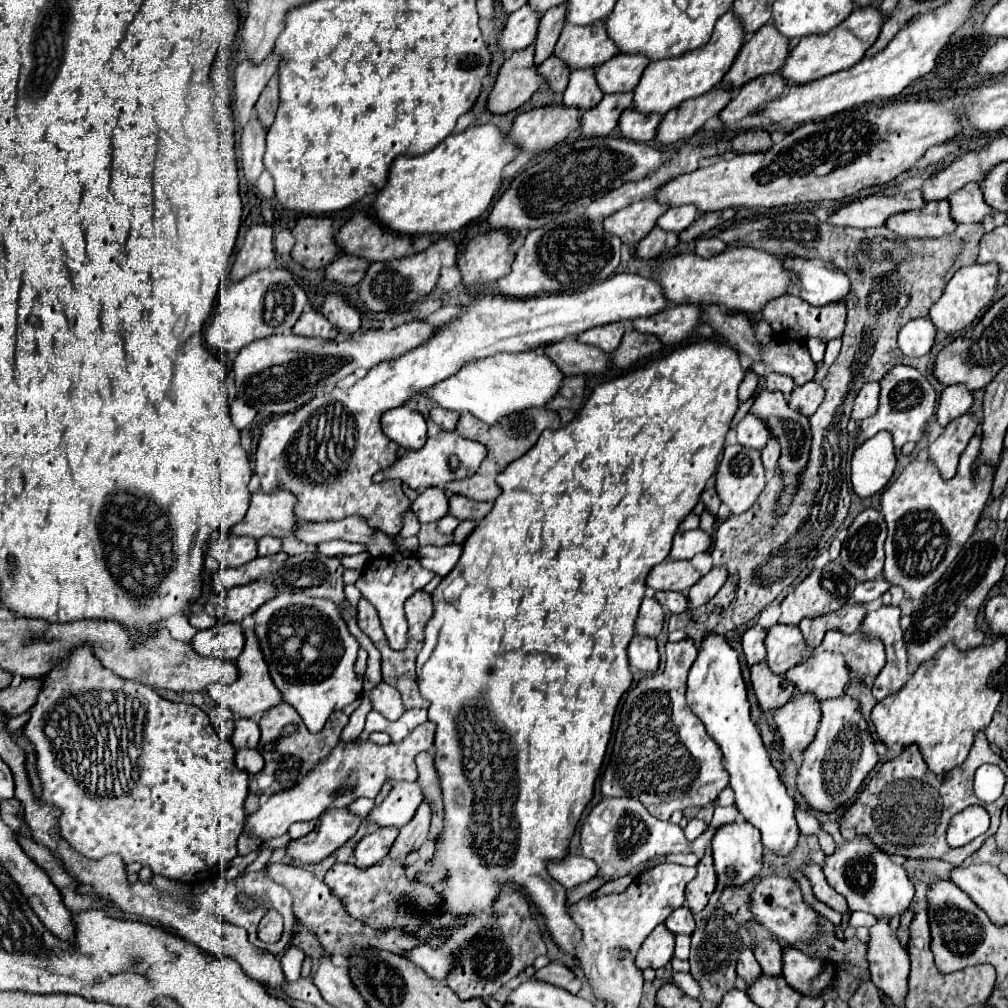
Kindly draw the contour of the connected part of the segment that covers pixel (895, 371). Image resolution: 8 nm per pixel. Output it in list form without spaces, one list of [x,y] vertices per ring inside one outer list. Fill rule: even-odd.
[[[897,365],[893,367],[881,381],[881,401],[879,401],[879,409],[875,415],[871,415],[869,419],[865,419],[859,425],[859,435],[855,439],[855,447],[859,447],[863,441],[871,439],[873,435],[877,435],[879,431],[889,431],[893,435],[893,443],[897,449],[901,449],[907,441],[919,441],[925,437],[925,429],[929,419],[935,413],[935,403],[937,403],[937,395],[935,389],[931,387],[931,383],[925,379],[925,375],[921,375],[917,369],[907,367],[907,365]]]

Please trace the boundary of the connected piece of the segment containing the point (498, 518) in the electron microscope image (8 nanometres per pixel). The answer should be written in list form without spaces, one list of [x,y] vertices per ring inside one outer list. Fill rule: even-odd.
[[[704,339],[687,346],[679,346],[670,353],[659,357],[658,359],[649,360],[641,367],[637,367],[631,372],[622,374],[611,381],[605,381],[597,385],[577,417],[567,423],[565,427],[557,431],[545,431],[539,441],[535,443],[533,449],[529,449],[527,457],[521,457],[513,461],[499,477],[495,479],[497,485],[501,487],[501,495],[495,499],[493,509],[487,513],[487,517],[475,527],[475,531],[467,537],[463,543],[463,555],[457,561],[455,569],[443,577],[439,587],[433,593],[433,617],[429,619],[425,627],[425,645],[419,653],[417,661],[417,681],[421,695],[429,699],[429,719],[437,725],[435,731],[435,767],[441,779],[443,787],[443,801],[445,801],[445,827],[439,837],[439,845],[435,849],[433,859],[427,865],[437,865],[443,863],[449,869],[449,877],[445,879],[445,903],[447,911],[451,911],[455,917],[461,913],[469,915],[475,913],[467,921],[463,929],[457,929],[451,939],[443,945],[443,949],[435,951],[427,945],[417,947],[411,951],[409,959],[417,965],[423,967],[423,971],[433,977],[445,981],[447,973],[453,967],[455,951],[459,945],[463,947],[469,937],[481,935],[485,927],[495,925],[495,917],[491,915],[493,901],[499,893],[499,885],[515,883],[521,885],[531,901],[541,909],[545,923],[551,931],[551,937],[555,943],[565,949],[567,953],[575,953],[575,945],[579,941],[579,929],[567,917],[567,891],[547,873],[546,863],[549,861],[560,861],[566,856],[566,849],[569,845],[569,839],[575,831],[577,821],[581,819],[583,809],[593,797],[593,787],[595,779],[599,775],[607,743],[611,737],[611,727],[613,727],[613,715],[617,709],[617,703],[621,695],[631,687],[631,671],[627,663],[627,645],[633,637],[633,623],[639,611],[639,605],[645,597],[645,577],[647,573],[659,565],[671,549],[671,539],[679,527],[679,523],[693,511],[697,505],[707,479],[715,473],[717,459],[723,451],[725,435],[729,431],[731,419],[739,409],[739,399],[737,399],[737,387],[745,379],[745,371],[739,363],[737,351],[727,342],[720,342],[714,339]],[[463,577],[467,581],[467,587],[463,589],[459,601],[455,605],[449,605],[443,599],[443,589],[455,579]]]

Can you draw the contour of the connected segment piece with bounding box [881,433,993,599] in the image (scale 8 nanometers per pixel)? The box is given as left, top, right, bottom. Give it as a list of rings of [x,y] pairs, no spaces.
[[[977,433],[967,449],[961,455],[959,461],[959,471],[953,477],[953,481],[945,481],[941,479],[939,471],[935,469],[931,459],[913,459],[911,463],[905,465],[905,469],[901,471],[901,475],[883,491],[881,495],[881,513],[887,521],[889,527],[889,535],[885,541],[885,569],[883,575],[891,585],[899,585],[905,589],[905,593],[913,599],[921,597],[927,587],[931,587],[935,581],[941,579],[941,575],[945,573],[945,569],[949,567],[949,563],[957,557],[957,553],[961,551],[961,547],[965,545],[965,541],[971,537],[975,523],[979,521],[981,511],[985,509],[987,497],[991,493],[991,483],[993,483],[993,469],[991,467],[979,467],[979,473],[973,475],[971,467],[979,455],[979,447],[981,447],[981,435]]]

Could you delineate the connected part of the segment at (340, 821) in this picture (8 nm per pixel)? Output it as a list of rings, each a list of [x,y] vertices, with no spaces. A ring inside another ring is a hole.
[[[329,809],[319,817],[317,827],[309,835],[291,841],[287,855],[301,863],[319,863],[351,839],[359,825],[361,819],[349,809]]]

